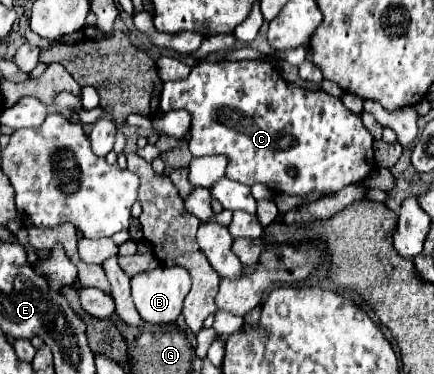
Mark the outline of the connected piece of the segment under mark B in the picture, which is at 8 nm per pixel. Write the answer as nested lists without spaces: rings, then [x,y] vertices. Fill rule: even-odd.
[[[157,267],[131,279],[131,297],[137,313],[145,323],[173,323],[183,311],[183,299],[189,293],[191,277],[185,267]]]

